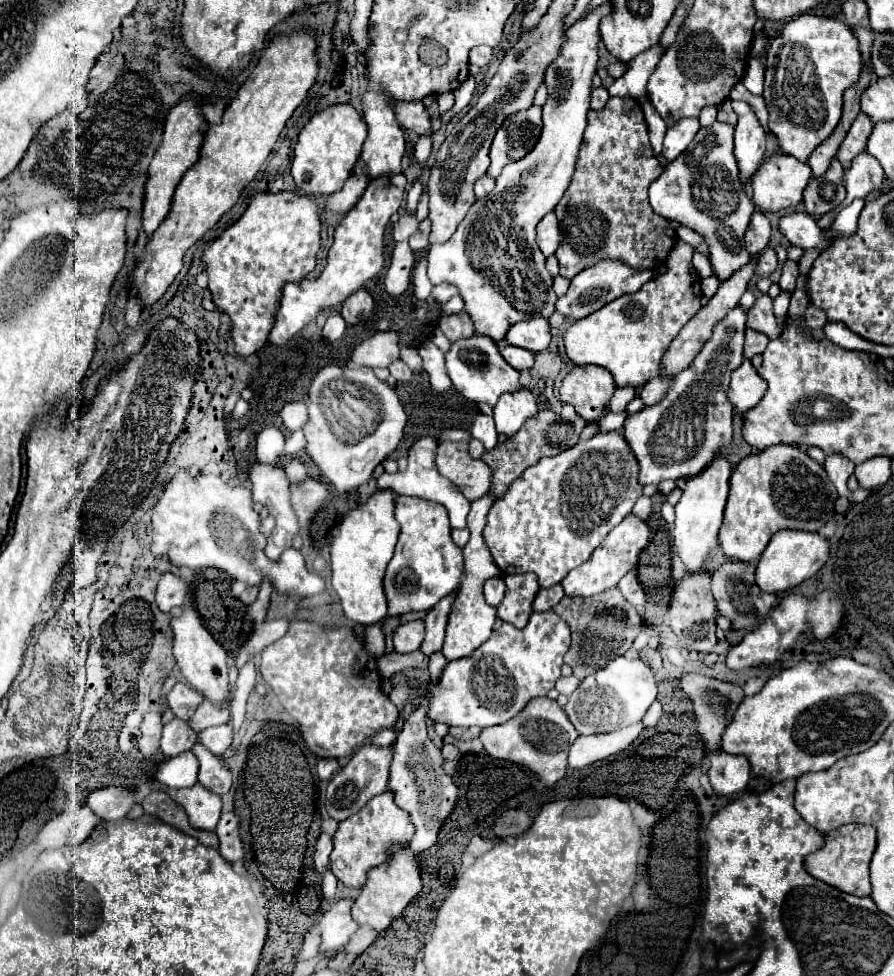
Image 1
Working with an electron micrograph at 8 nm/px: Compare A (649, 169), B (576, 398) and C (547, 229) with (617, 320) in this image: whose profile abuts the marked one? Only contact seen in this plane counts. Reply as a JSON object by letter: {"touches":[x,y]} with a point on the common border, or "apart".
{"A":{"touches":[670,251]},"B":{"touches":[601,367]},"C":"apart"}

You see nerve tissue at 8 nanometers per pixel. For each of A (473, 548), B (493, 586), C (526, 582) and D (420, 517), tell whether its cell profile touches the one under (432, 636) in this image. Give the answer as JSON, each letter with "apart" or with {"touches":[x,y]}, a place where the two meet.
{"A":{"touches":[447,620]},"B":"apart","C":"apart","D":{"touches":[441,599]}}

